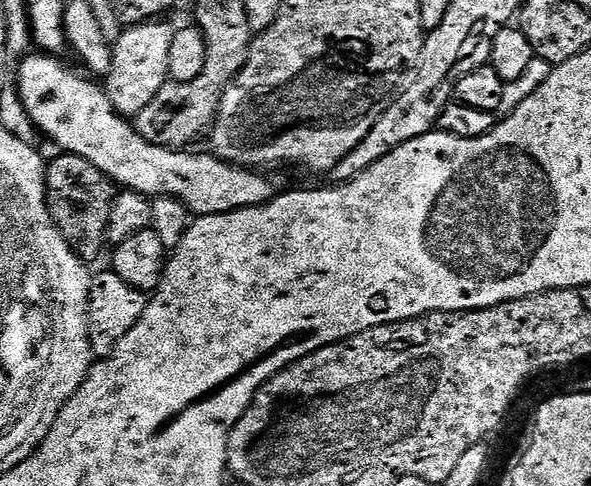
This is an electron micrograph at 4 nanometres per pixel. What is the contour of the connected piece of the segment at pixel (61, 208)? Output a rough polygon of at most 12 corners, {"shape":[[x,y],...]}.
{"shape":[[57,154],[45,201],[73,253],[92,262],[105,240],[113,181]]}

